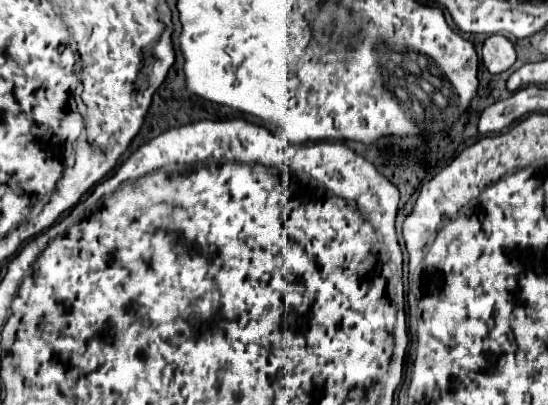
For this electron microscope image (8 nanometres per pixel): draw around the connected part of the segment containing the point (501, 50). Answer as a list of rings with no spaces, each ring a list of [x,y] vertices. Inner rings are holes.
[[[490,35],[484,41],[482,55],[484,55],[484,67],[494,75],[510,69],[516,61],[514,43],[504,35]]]

